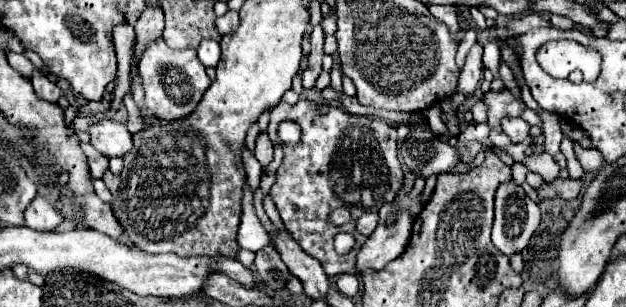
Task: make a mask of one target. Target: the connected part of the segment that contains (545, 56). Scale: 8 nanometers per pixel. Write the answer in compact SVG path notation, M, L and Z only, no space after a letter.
M572 40L546 42L536 53L536 59L554 78L566 78L572 70L578 70L580 64L600 64L600 58L594 50Z

